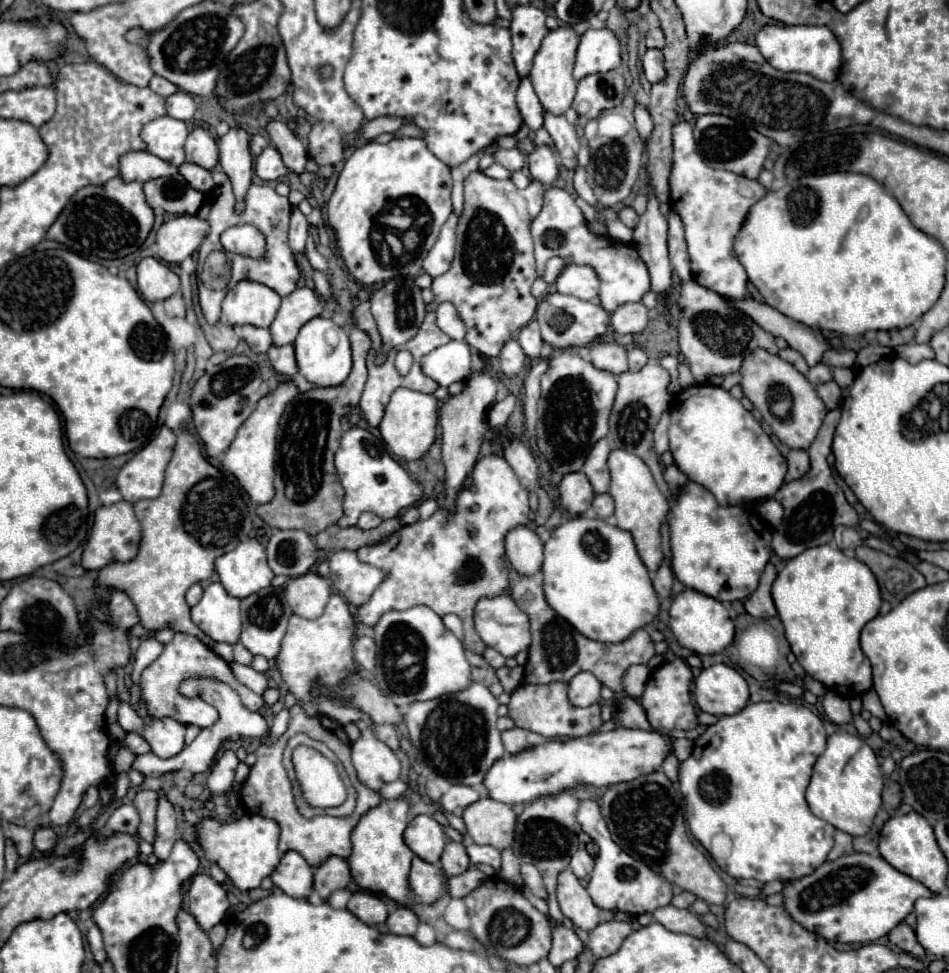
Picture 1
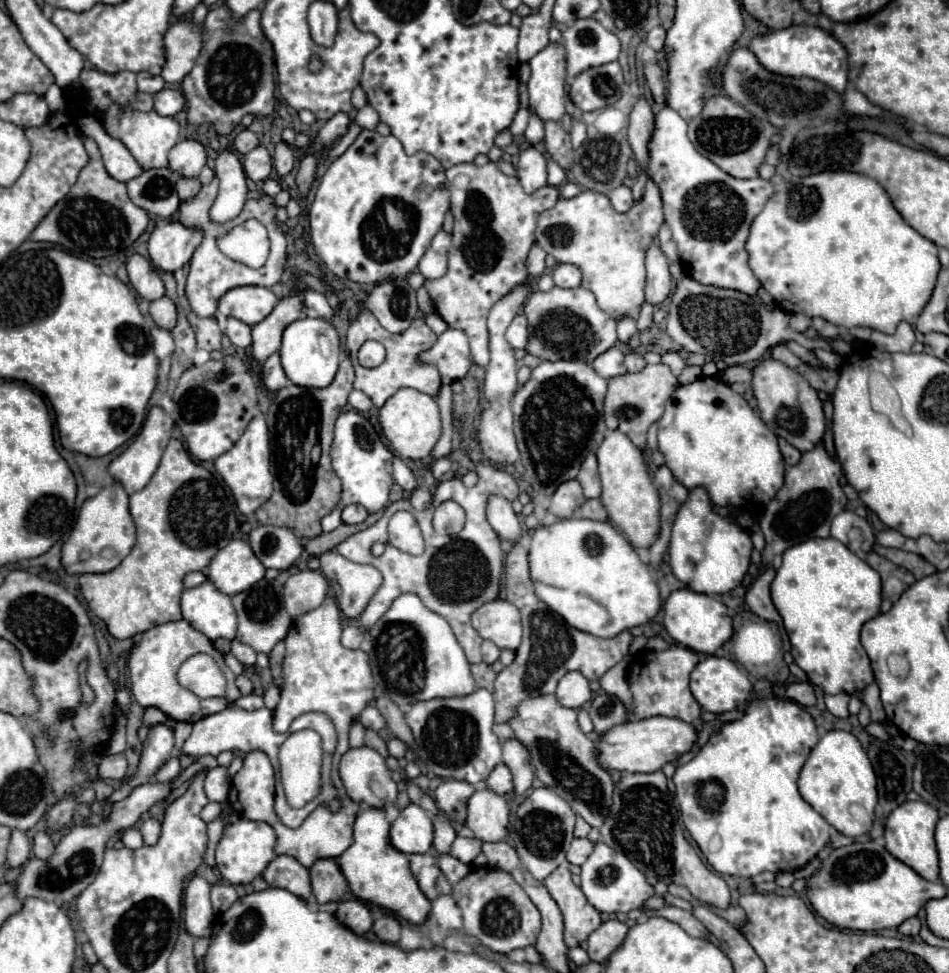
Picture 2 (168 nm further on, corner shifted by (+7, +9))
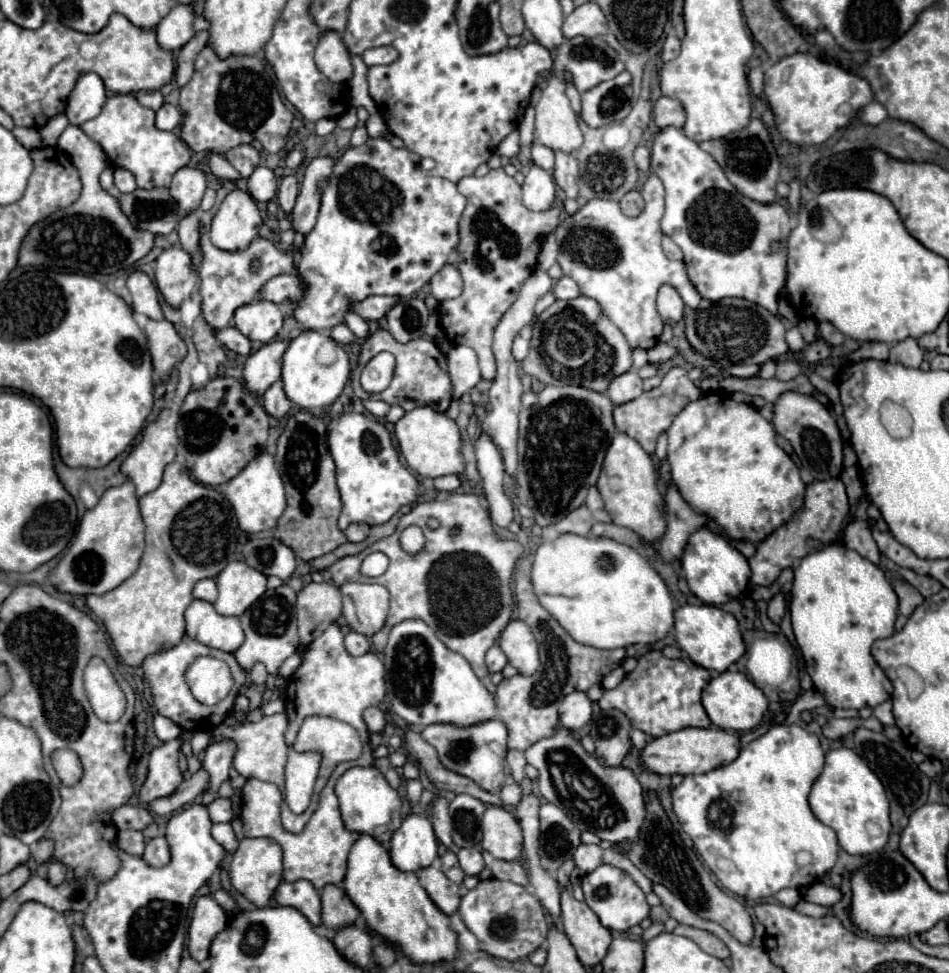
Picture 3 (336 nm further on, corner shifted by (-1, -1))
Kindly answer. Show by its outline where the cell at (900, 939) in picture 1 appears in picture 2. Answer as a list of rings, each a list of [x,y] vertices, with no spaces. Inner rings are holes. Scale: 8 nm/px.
[[[908,918],[906,922],[902,922],[900,926],[898,926],[898,930],[904,934],[904,936],[916,936],[918,932],[920,932],[920,920],[918,918]],[[916,926],[918,926],[918,930],[916,930]]]

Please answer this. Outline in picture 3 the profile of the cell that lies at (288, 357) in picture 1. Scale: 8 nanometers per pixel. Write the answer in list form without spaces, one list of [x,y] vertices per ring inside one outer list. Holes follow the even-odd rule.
[[[276,380],[262,396],[264,400],[264,408],[268,414],[272,414],[274,418],[282,418],[286,416],[286,412],[290,410],[292,402],[288,400],[288,396],[284,394],[284,388],[282,388],[282,380]]]

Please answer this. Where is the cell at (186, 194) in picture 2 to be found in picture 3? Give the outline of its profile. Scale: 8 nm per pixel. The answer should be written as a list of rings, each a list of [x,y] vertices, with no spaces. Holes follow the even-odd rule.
[[[190,212],[190,216],[184,216],[178,222],[178,236],[182,248],[192,254],[192,262],[200,264],[200,254],[198,254],[198,238],[200,238],[200,220],[196,212]]]

